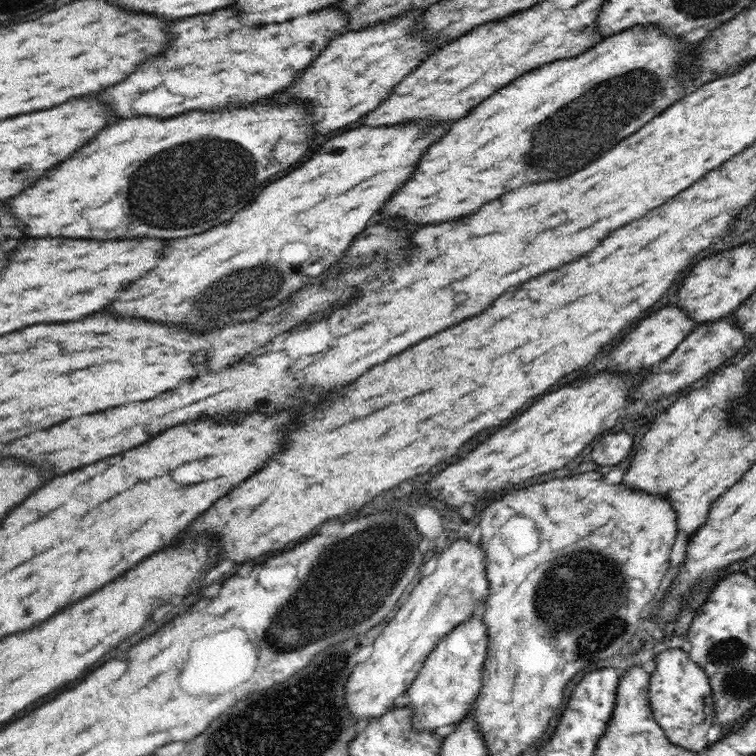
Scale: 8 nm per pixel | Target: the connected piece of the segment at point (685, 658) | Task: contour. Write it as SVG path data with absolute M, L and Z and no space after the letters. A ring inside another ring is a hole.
M670 648L658 654L656 670L652 674L649 686L650 706L656 722L662 726L666 736L677 747L698 753L709 744L706 733L714 724L714 698L708 684L708 676L700 666L696 666L690 656L681 648Z

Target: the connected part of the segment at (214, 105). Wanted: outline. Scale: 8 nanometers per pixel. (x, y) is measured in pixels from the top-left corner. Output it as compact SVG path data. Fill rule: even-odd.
M222 8L214 10L210 14L192 16L182 22L174 22L170 26L170 44L166 50L166 56L162 54L162 60L152 60L150 64L144 62L138 70L134 70L124 82L110 86L108 90L100 92L100 98L106 102L110 110L114 110L118 116L178 116L188 110L220 110L226 106L246 106L254 100L272 96L274 92L280 92L282 88L290 86L300 74L294 74L302 68L306 68L310 62L318 58L318 54L328 46L328 42L336 34L346 32L348 14L336 8L318 10L312 14L306 14L304 18L294 18L280 24L268 24L262 26L262 30L252 32L246 24L242 24L242 18L238 10L234 8Z

